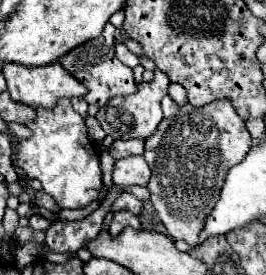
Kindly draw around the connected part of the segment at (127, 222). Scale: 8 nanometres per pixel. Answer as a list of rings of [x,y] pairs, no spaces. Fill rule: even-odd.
[[[121,210],[121,212],[115,212],[113,216],[113,222],[111,222],[111,228],[109,228],[109,234],[115,238],[123,232],[123,228],[141,228],[141,222],[139,222],[139,216],[127,212],[127,210]]]

